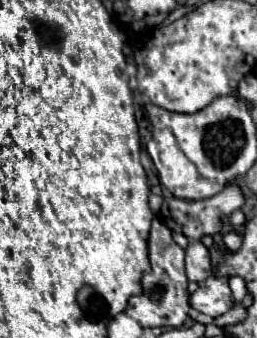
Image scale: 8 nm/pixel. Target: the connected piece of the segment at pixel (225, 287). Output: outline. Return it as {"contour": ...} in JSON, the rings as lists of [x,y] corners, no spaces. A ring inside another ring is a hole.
{"contour":[[[209,276],[199,284],[197,292],[191,294],[191,306],[213,318],[216,318],[233,306],[233,296],[227,276]]]}

